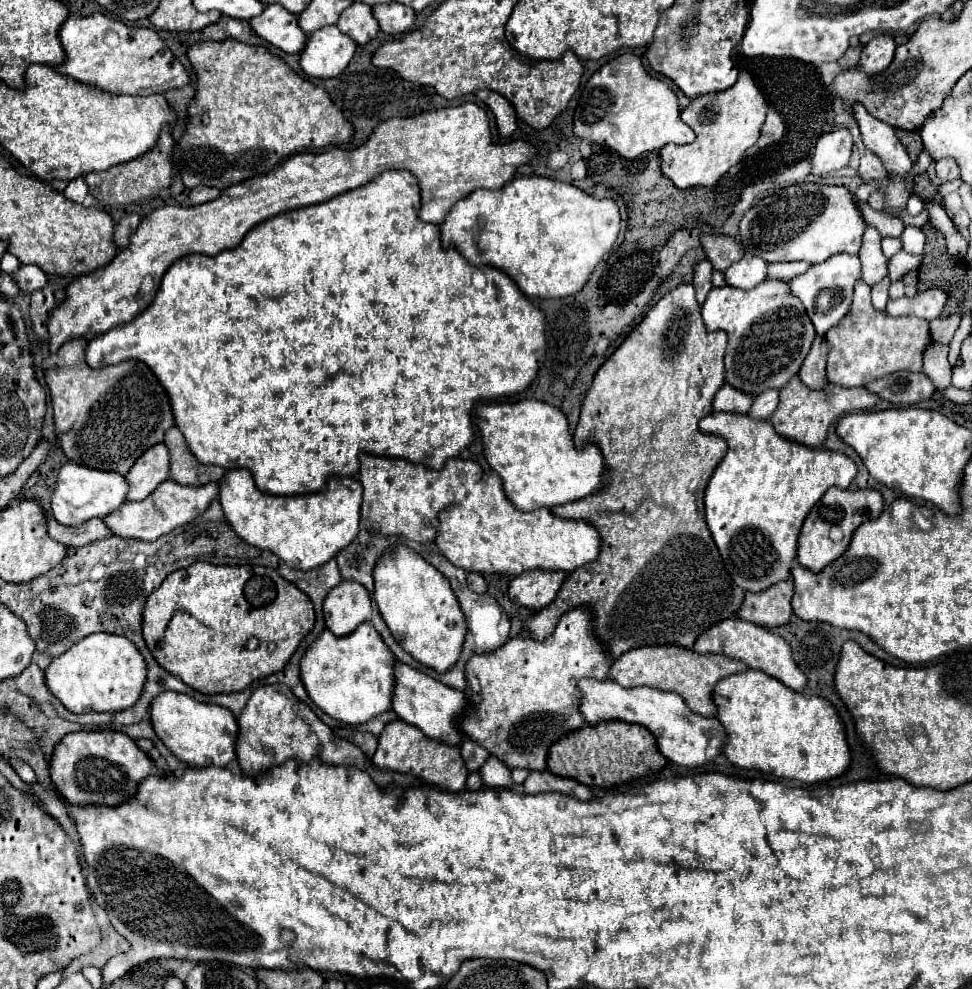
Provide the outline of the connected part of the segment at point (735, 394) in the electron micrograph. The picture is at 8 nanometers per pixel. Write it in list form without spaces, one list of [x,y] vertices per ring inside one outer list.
[[[723,385],[713,401],[713,411],[731,411],[731,413],[747,413],[753,405],[755,397],[747,397],[747,393],[739,393],[739,389],[731,389],[731,385]]]

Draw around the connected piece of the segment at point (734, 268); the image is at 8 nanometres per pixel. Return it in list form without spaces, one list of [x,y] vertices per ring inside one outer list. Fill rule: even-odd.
[[[745,253],[735,265],[731,265],[725,271],[727,285],[739,287],[739,289],[753,289],[757,283],[765,281],[769,263],[761,257],[755,257],[751,253]]]

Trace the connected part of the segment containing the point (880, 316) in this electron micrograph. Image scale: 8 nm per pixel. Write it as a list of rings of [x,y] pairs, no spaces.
[[[859,281],[849,313],[825,333],[829,343],[827,379],[841,387],[867,385],[895,371],[921,371],[923,355],[931,345],[931,327],[927,319],[915,315],[891,317],[887,311],[877,311],[871,305],[871,287]]]

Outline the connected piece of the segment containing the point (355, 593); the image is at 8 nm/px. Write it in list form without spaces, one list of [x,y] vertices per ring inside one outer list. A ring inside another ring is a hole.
[[[343,581],[343,585],[333,589],[327,595],[327,601],[323,603],[325,625],[337,637],[349,635],[361,623],[371,621],[373,617],[371,605],[373,605],[371,595],[361,583]]]

